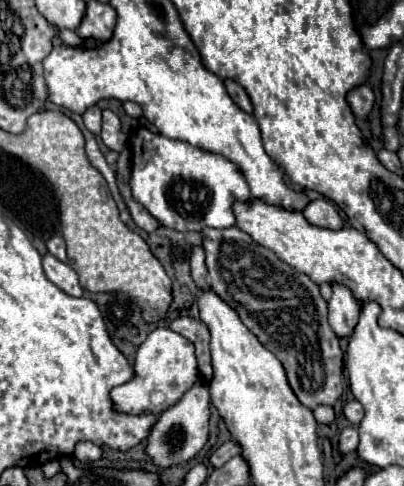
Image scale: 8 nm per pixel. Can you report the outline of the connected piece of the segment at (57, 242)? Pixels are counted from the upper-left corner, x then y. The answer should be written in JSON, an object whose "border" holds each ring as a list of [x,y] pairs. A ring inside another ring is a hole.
{"border":[[[51,236],[49,240],[47,240],[47,248],[49,248],[49,252],[55,256],[55,258],[59,258],[59,260],[63,260],[65,262],[65,240],[61,238],[61,236]]]}

